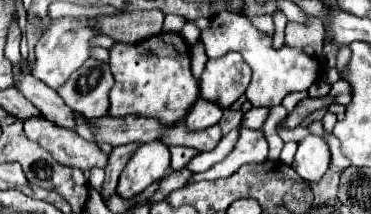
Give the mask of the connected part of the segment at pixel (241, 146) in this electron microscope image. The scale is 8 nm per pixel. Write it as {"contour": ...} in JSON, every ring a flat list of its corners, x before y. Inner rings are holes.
{"contour":[[242,128,240,136,236,140,234,150,222,162,210,166,206,172,192,174,192,178,188,182,226,178,226,176,230,176,230,172,234,174,242,164,248,164,248,162,266,162,266,152,268,152,268,144,266,144,264,132]]}

